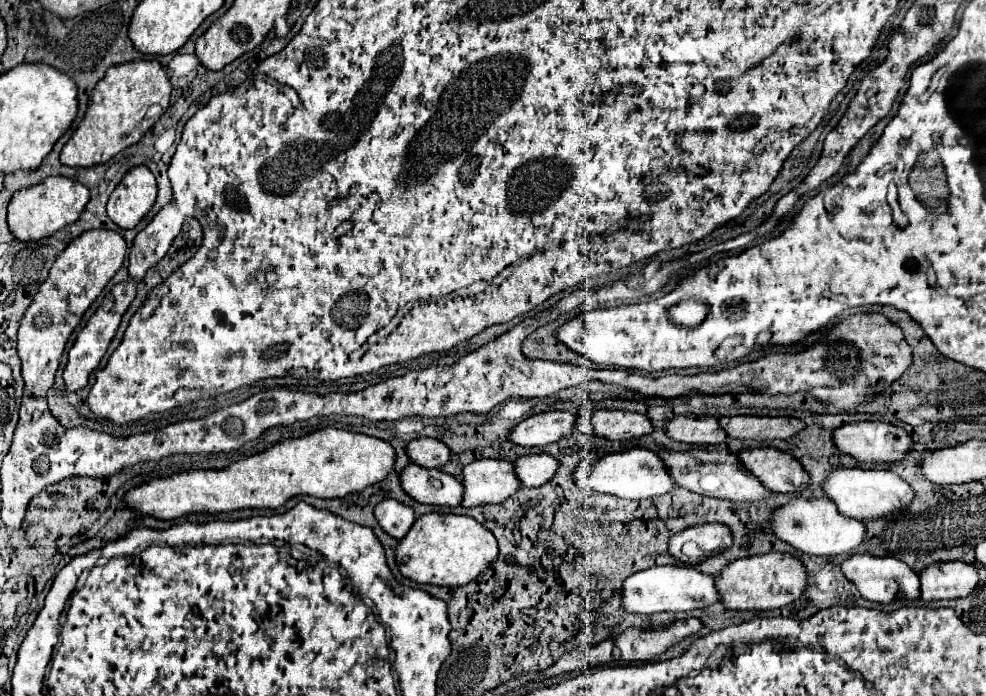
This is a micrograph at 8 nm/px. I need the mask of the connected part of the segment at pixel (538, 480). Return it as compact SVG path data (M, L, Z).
M527 454L527 456L519 456L513 462L517 480L523 486L547 484L547 480L551 480L551 476L555 474L557 466L559 466L557 460L547 454Z

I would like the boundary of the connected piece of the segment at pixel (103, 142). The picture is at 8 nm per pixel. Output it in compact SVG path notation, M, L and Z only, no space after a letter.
M135 60L111 66L103 80L95 86L89 110L79 128L71 134L61 150L61 164L65 166L95 166L105 164L123 148L141 140L141 136L159 120L161 112L169 108L171 82L165 68L157 60Z

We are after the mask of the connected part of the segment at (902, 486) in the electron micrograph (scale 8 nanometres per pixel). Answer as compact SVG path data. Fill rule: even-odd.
M835 468L829 472L821 488L825 496L837 504L837 510L843 516L855 520L881 518L903 510L911 502L911 486L891 468Z

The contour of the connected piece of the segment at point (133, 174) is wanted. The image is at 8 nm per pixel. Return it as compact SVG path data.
M147 166L131 168L113 190L107 214L119 228L135 228L157 198L155 176Z

